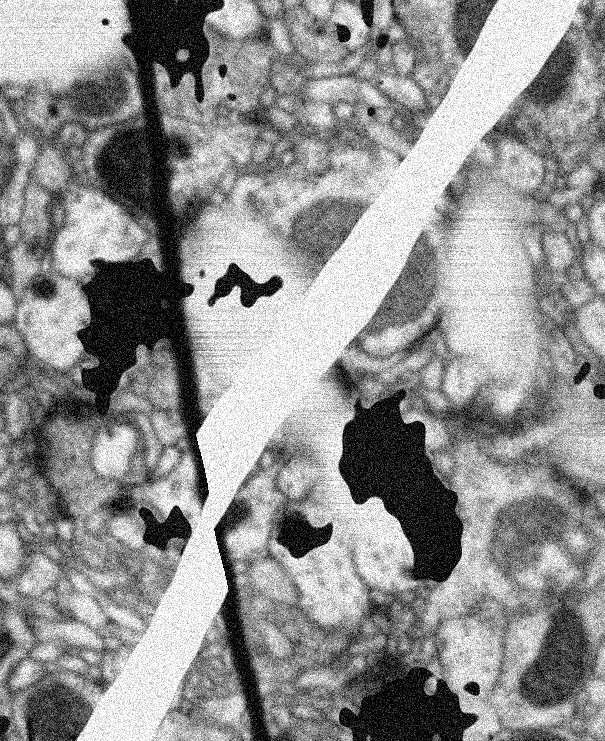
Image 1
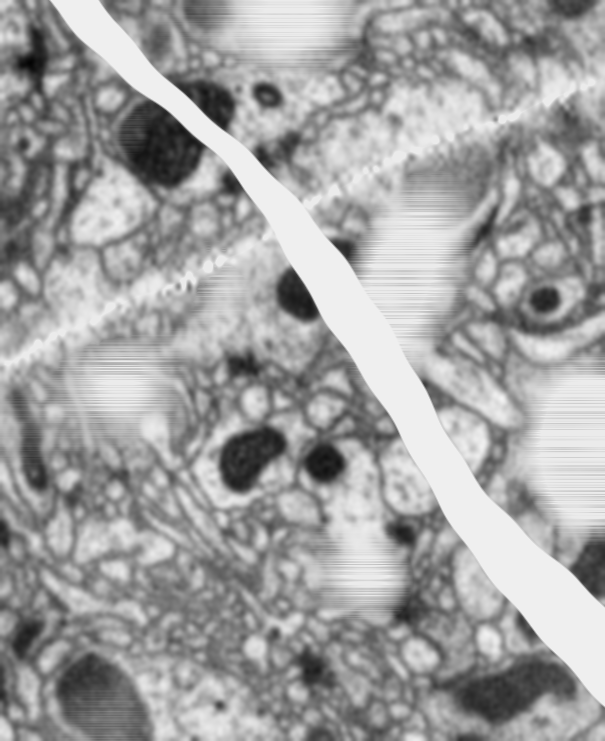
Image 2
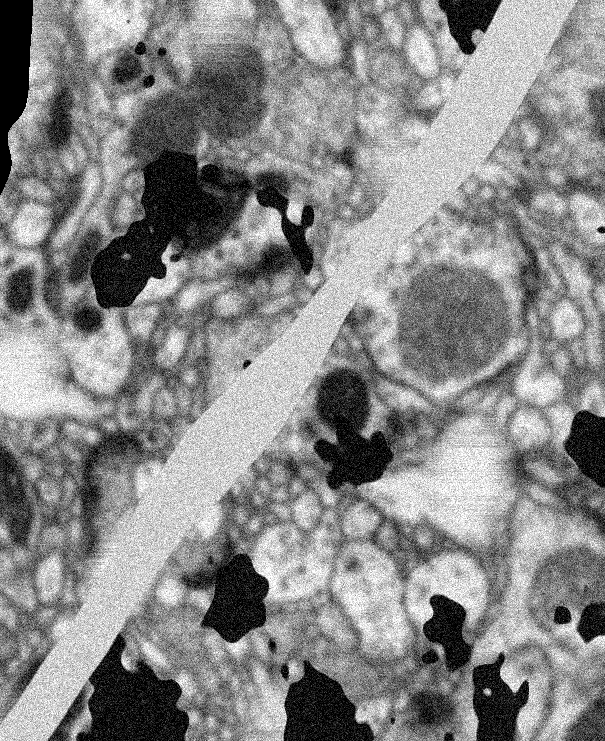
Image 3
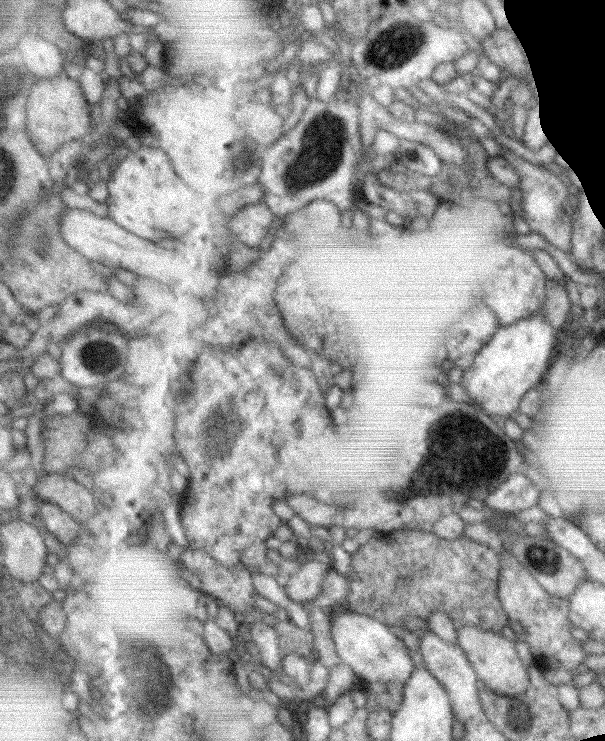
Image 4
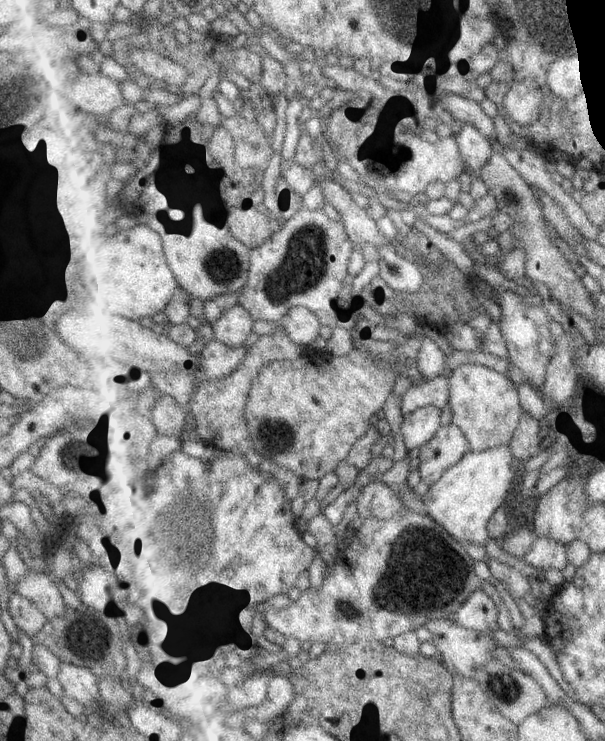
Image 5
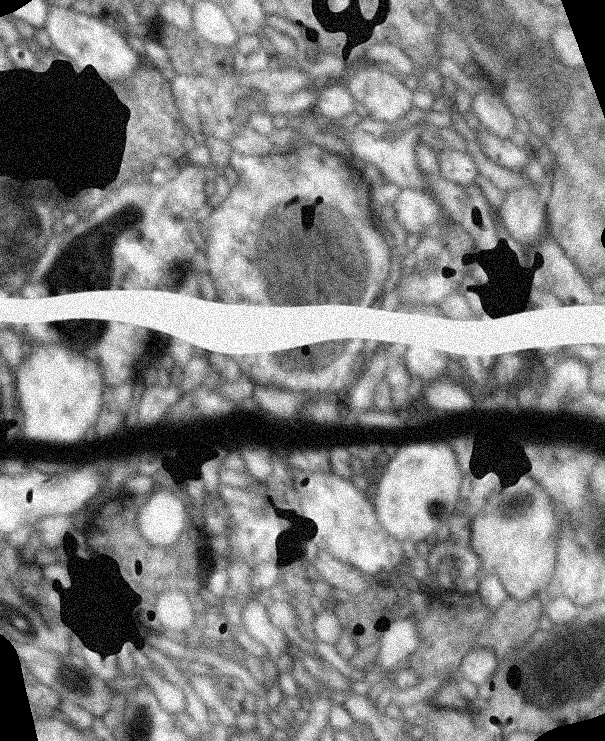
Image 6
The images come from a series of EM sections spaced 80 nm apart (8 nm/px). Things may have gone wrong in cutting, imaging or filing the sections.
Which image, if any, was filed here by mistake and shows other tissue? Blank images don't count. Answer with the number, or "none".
none

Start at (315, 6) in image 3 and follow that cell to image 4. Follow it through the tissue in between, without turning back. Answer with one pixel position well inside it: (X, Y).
(368, 646)

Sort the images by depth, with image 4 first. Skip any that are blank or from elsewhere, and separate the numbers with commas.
4, 5, 2, 1, 3, 6

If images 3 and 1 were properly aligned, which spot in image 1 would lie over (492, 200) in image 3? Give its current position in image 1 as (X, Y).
(373, 128)

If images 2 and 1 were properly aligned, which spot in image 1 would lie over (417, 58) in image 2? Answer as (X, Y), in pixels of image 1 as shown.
(331, 126)

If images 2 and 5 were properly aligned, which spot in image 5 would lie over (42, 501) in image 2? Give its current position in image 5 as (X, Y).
(502, 183)

